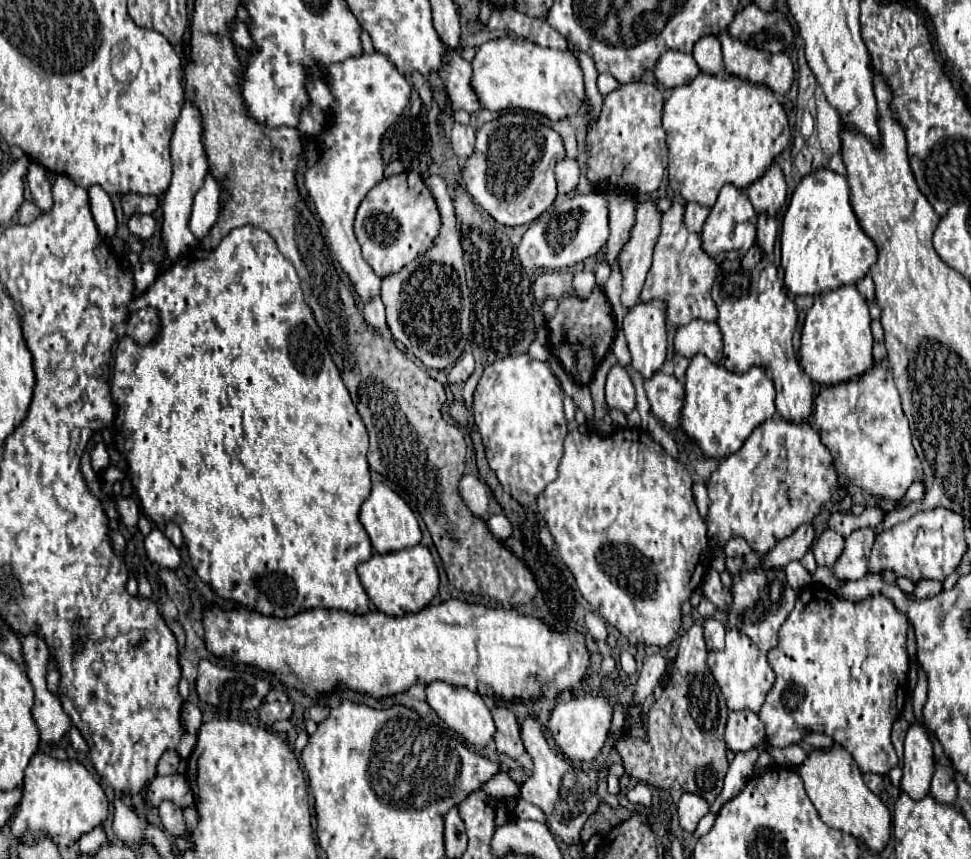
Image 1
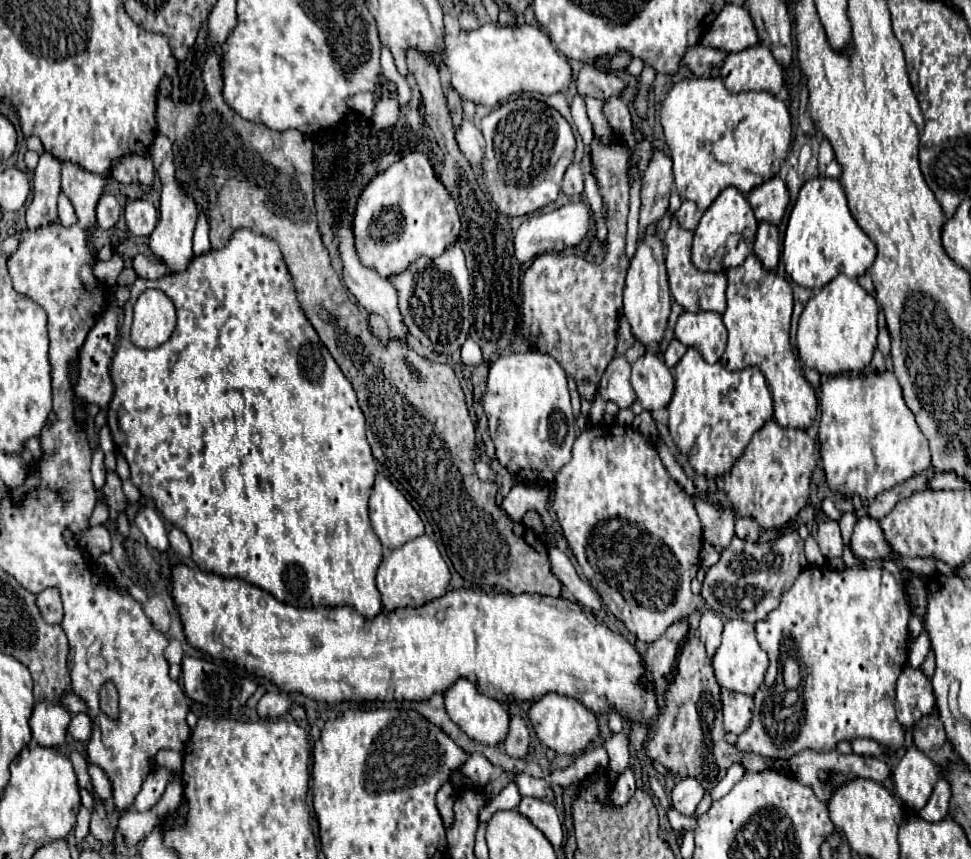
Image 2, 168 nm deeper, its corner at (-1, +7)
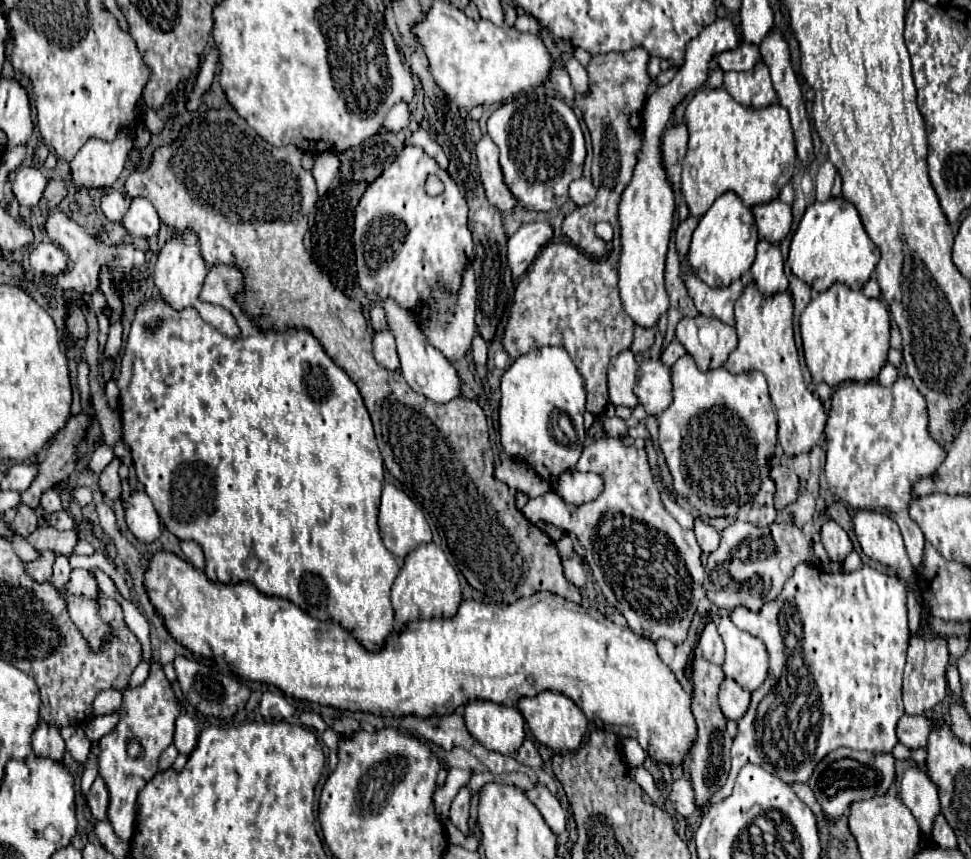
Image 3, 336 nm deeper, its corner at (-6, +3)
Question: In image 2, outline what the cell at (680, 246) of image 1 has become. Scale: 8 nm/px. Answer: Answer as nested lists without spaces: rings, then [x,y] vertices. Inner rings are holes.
[[[670,216],[670,228],[666,230],[662,242],[666,248],[666,268],[668,268],[668,278],[670,278],[670,292],[676,304],[680,304],[688,312],[700,312],[700,310],[710,310],[722,314],[726,310],[726,274],[724,272],[700,272],[692,264],[692,238],[694,234],[680,228],[676,216]]]

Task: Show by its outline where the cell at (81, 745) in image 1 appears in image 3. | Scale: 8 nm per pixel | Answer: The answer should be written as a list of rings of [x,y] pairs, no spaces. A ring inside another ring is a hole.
[[[123,710],[119,712],[113,712],[113,714],[109,714],[109,716],[95,716],[87,726],[85,726],[85,734],[87,734],[87,738],[91,740],[91,742],[97,742],[99,738],[103,738],[105,734],[109,734],[115,726],[117,726],[117,722],[123,718]]]

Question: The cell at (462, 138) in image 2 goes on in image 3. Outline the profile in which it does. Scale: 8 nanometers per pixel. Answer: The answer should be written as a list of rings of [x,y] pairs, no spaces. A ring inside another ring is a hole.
[[[485,134],[477,142],[477,162],[479,162],[479,174],[481,174],[481,184],[485,188],[485,196],[489,204],[499,208],[501,212],[513,212],[519,204],[517,198],[505,188],[505,178],[501,172],[499,164],[499,148],[493,144],[493,140]]]

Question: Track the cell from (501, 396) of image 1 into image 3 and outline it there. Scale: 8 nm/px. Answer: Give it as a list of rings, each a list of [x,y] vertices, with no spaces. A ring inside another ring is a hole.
[[[563,348],[531,350],[519,356],[501,378],[501,446],[511,458],[523,460],[547,482],[555,482],[565,470],[575,468],[587,440],[583,412],[585,380]]]

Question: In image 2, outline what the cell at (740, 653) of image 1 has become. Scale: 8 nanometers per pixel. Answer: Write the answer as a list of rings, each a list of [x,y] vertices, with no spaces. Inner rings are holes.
[[[728,620],[722,632],[722,644],[716,650],[712,658],[714,676],[720,684],[720,688],[728,688],[732,692],[744,692],[748,696],[754,696],[754,692],[764,682],[764,672],[768,670],[768,656],[760,648],[754,632],[754,624],[744,620]]]

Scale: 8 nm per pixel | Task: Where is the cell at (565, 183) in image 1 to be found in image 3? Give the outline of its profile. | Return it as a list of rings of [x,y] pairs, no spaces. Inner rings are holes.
[[[587,178],[573,180],[573,182],[571,182],[571,188],[569,188],[569,196],[571,196],[571,200],[573,200],[577,206],[585,206],[585,204],[593,202],[595,192],[597,192],[595,186],[593,186],[591,180],[587,180]]]

